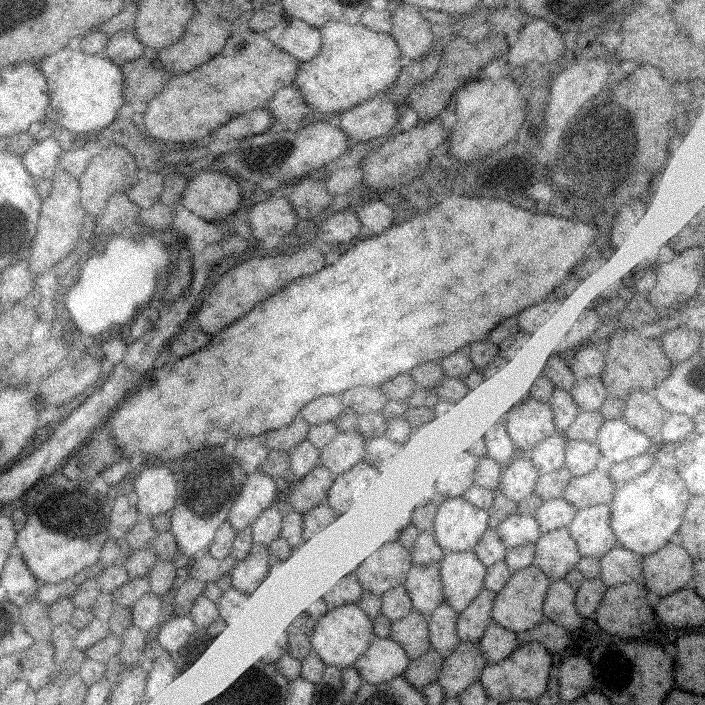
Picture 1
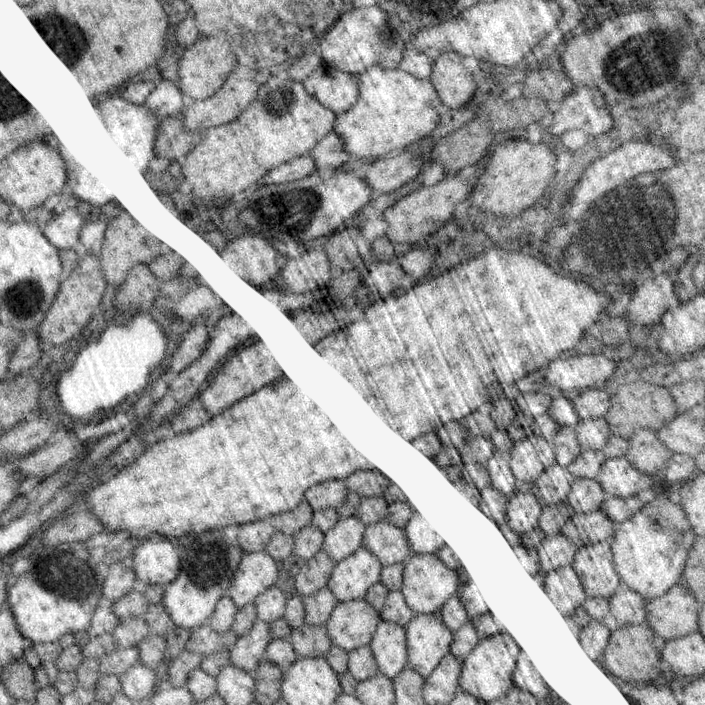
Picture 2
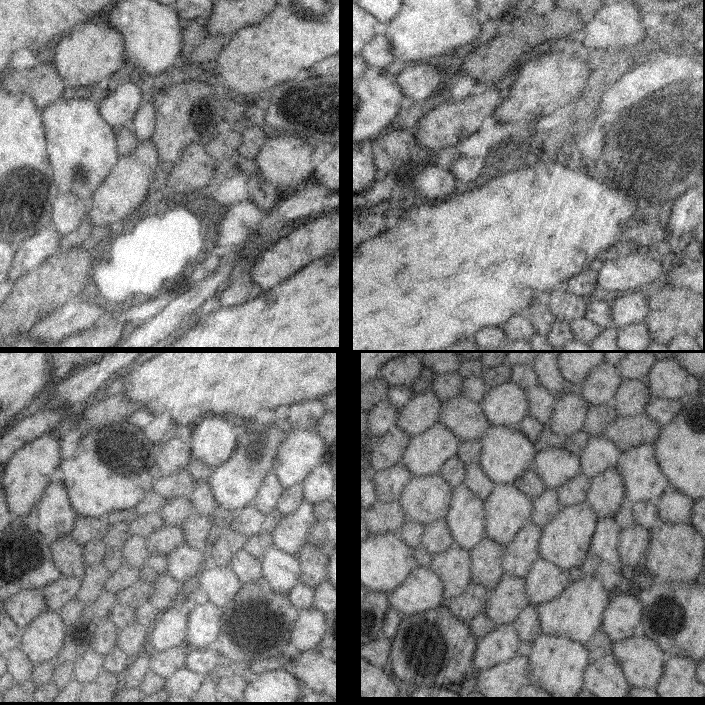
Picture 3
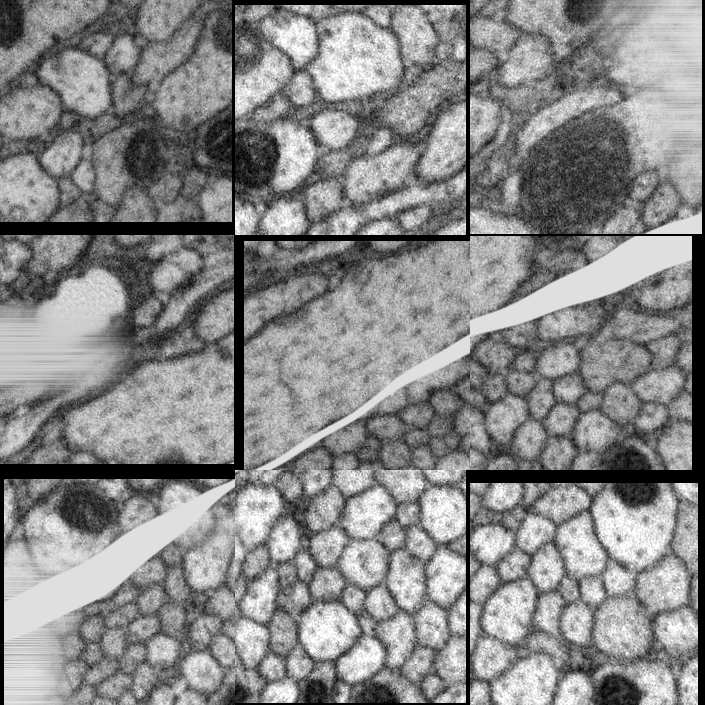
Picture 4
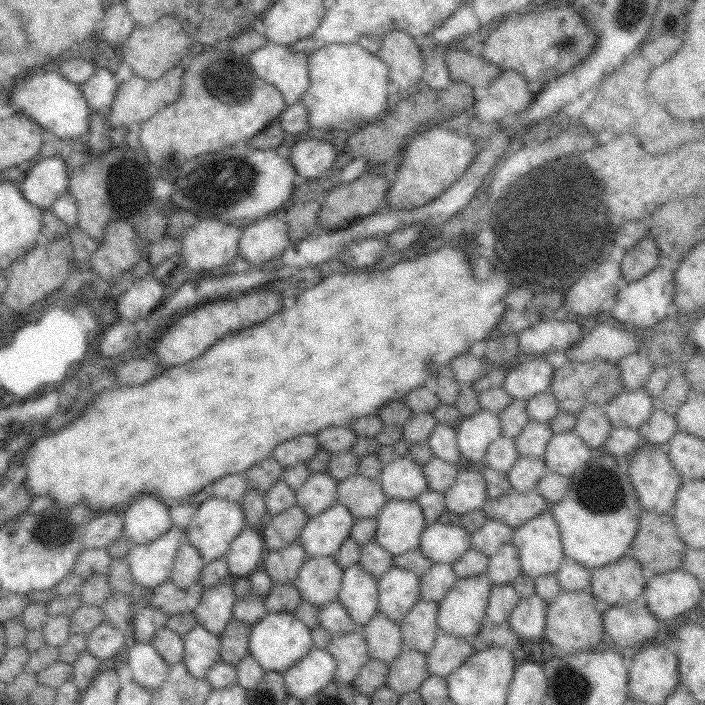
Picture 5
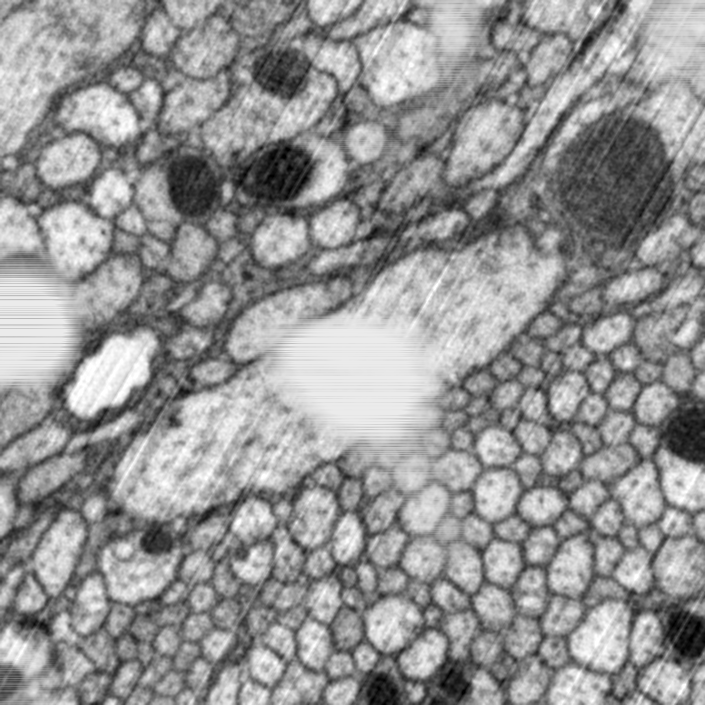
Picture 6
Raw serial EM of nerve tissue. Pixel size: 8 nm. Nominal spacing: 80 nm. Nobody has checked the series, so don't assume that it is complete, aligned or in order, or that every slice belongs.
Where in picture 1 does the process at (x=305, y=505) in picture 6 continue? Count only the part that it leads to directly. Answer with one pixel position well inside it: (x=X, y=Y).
(x=257, y=492)

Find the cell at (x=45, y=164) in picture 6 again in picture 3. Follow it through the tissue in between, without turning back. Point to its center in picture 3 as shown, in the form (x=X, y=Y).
(x=89, y=53)

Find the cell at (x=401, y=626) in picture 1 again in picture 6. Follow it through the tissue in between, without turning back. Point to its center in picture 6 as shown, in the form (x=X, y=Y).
(x=461, y=629)

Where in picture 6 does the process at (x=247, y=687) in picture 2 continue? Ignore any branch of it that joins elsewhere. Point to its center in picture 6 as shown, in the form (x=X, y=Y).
(x=314, y=646)

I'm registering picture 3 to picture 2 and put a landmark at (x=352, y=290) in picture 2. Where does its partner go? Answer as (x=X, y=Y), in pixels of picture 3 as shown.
(x=394, y=193)

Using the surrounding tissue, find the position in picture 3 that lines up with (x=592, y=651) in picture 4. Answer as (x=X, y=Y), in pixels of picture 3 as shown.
(x=644, y=570)

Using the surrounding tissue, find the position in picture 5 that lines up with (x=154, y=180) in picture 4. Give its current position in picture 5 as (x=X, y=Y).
(x=134, y=216)

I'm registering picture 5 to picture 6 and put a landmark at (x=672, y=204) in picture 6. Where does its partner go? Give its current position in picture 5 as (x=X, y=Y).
(x=604, y=256)

